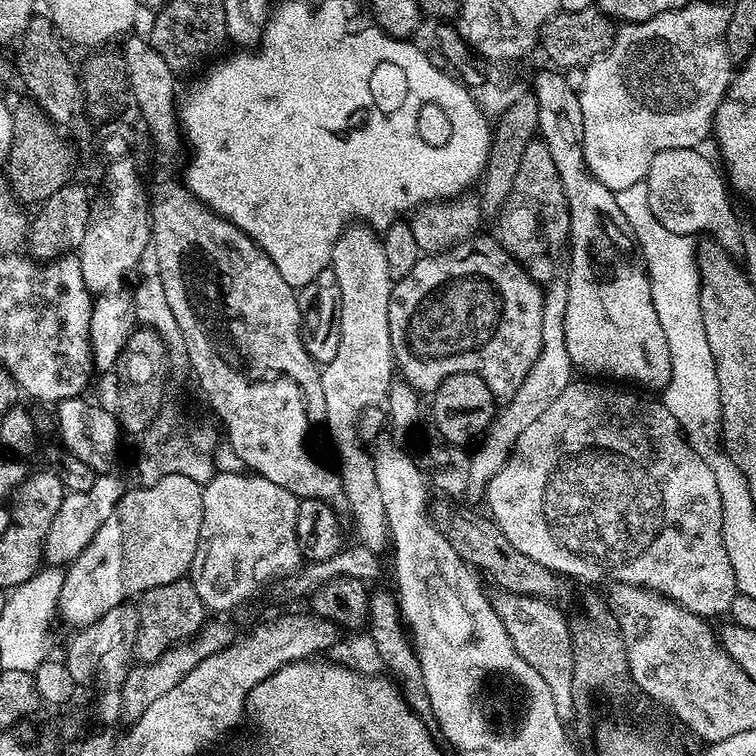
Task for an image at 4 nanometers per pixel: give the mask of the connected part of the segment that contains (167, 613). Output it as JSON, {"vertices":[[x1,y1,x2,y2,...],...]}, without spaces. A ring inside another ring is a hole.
{"vertices":[[188,578,146,590,138,597,138,611,140,625,136,635,135,659,141,664,152,663,176,644,191,640,206,623,204,603]]}

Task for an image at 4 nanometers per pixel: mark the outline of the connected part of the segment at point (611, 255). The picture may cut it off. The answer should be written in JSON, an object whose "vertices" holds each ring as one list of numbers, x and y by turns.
{"vertices":[[575,135,572,139,572,176,560,176,563,184,563,192,567,198,568,209,571,216,571,234,570,234,570,256,572,252,572,260,570,262,570,270,566,272,568,280,568,306,566,306,565,316,565,343,567,345,568,354,577,369,584,369,592,376,626,378,630,380,644,381,650,383,654,388,663,388,667,385,671,378,671,354,668,348,668,342,664,330,660,326,660,321,652,302,651,282,645,260,639,246,639,242,634,234,634,230,626,219,626,216,618,206,616,195,608,187,604,186,599,180,592,175,585,164,585,156,583,154,583,135]]}

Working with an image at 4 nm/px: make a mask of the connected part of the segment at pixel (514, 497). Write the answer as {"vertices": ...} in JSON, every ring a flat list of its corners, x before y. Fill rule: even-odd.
{"vertices":[[572,382,564,389,554,402,550,403,545,411,518,438,515,451,494,478,490,479,486,507,493,520,534,562,542,562,542,566,552,568,569,578,580,580,600,580,609,576,609,581,636,584,638,587,649,588,660,592,668,599,680,603,682,607,696,615,705,618,728,614,731,603,737,594,734,566,730,566,730,554,726,554,726,546,722,538,722,498,718,494,718,482,714,478,714,468,706,463,698,453,692,451,691,446,684,436,683,430,670,414,670,410,659,399,652,399,649,404,643,401,633,401,632,396,617,394,617,392,604,391,604,388,581,387,577,382]]}

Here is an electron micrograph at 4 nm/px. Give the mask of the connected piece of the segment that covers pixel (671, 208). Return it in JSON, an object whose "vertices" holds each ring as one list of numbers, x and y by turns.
{"vertices":[[676,148,654,155,645,179,650,208,668,231,695,237,704,229,728,253,743,255,745,227,730,202,727,181,721,169,702,152,698,148]]}

